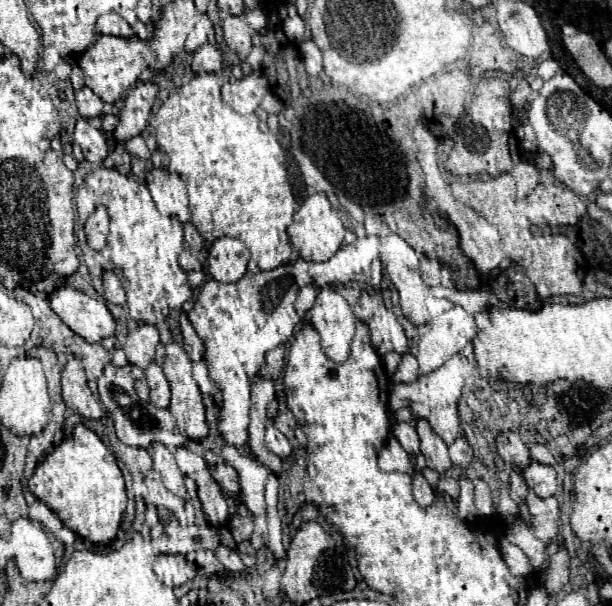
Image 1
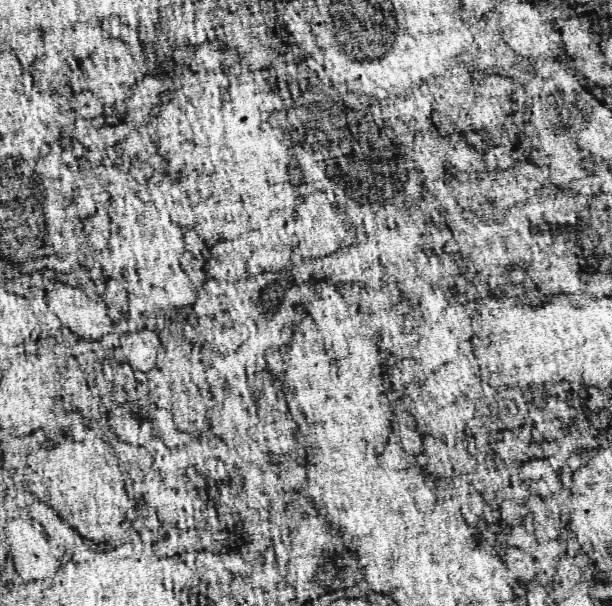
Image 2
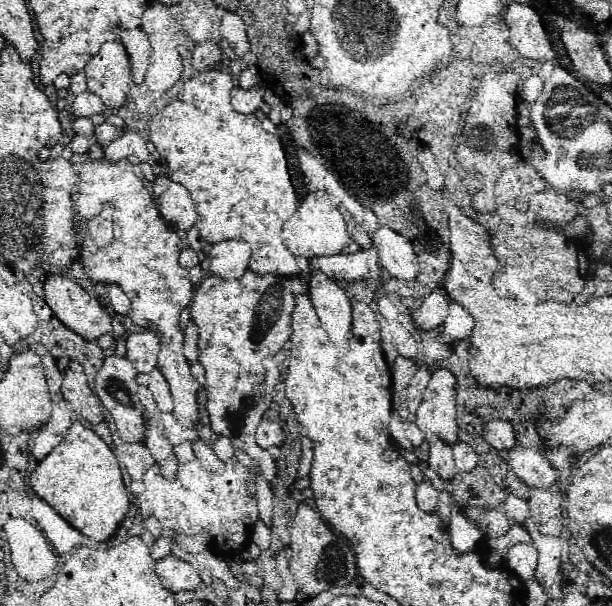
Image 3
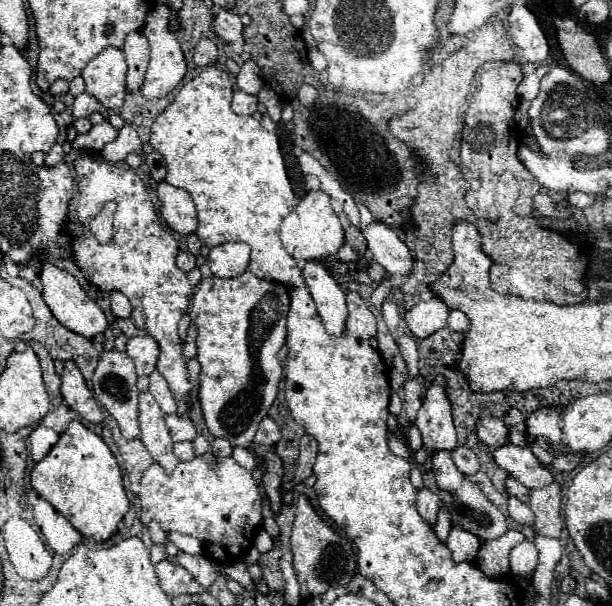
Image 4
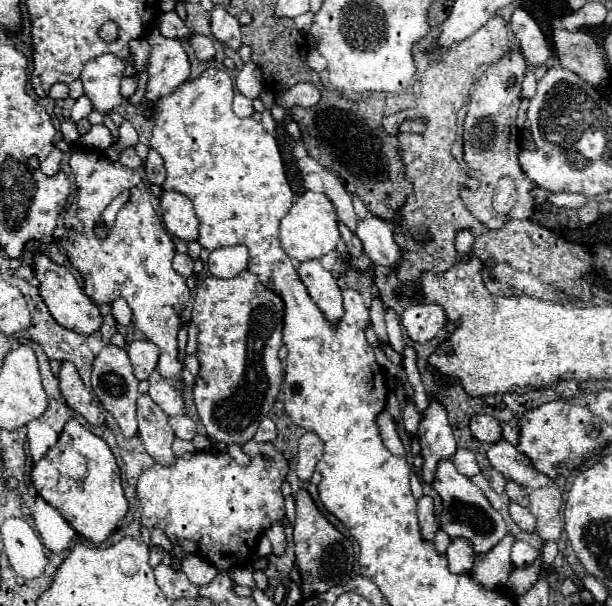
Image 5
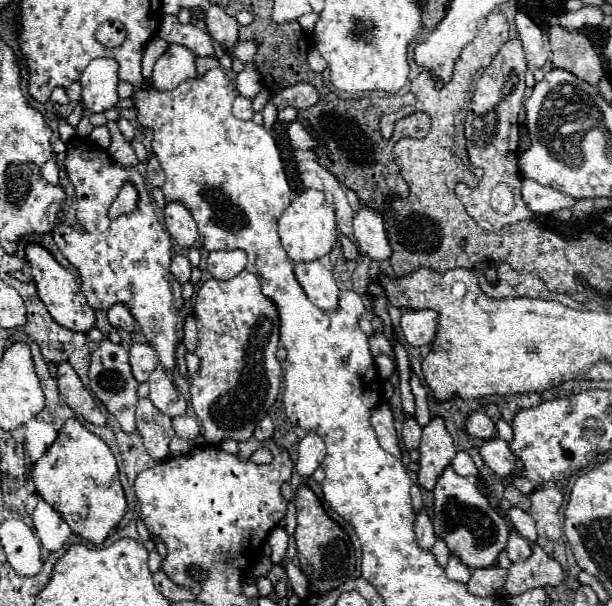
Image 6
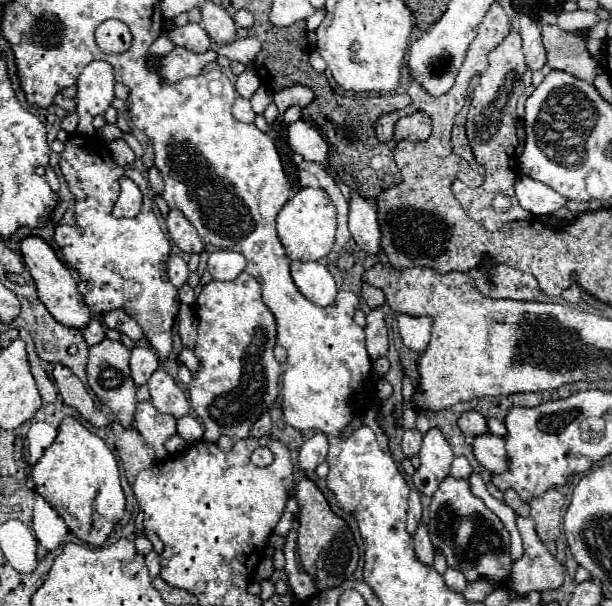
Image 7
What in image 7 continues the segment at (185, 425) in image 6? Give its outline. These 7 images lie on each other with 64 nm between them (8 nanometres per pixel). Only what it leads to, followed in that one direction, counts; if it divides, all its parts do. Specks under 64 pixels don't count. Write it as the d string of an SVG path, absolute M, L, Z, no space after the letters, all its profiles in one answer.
M182 416L176 420L176 430L178 430L178 436L184 438L186 442L196 442L202 438L204 430L200 426L200 422L194 418L194 416Z

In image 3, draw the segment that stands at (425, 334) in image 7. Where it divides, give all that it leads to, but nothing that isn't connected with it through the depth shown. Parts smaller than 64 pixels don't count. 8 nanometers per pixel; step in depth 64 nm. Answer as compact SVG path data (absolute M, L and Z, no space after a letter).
M436 294L436 296L428 296L424 298L422 306L414 312L414 322L420 328L438 328L444 322L448 310L448 298L444 294Z

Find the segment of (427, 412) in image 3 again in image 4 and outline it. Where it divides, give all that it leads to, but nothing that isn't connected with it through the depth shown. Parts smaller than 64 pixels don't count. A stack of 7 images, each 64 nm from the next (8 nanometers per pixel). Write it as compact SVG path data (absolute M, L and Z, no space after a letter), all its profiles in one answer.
M442 376L434 378L430 388L426 390L424 404L418 410L416 426L422 432L424 444L430 452L434 450L452 450L456 448L456 428L452 422L450 400L444 390L446 380Z

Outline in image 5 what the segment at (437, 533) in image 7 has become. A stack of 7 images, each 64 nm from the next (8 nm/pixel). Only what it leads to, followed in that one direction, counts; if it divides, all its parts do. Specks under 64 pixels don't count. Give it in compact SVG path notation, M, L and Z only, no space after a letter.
M440 460L438 468L436 468L436 476L434 476L434 488L440 494L442 506L444 506L444 510L438 516L440 528L450 538L466 536L468 540L472 540L474 552L482 554L482 552L488 552L490 548L494 548L508 534L502 514L496 508L492 508L492 504L486 500L486 496L480 492L480 488L468 476L462 476L450 460Z

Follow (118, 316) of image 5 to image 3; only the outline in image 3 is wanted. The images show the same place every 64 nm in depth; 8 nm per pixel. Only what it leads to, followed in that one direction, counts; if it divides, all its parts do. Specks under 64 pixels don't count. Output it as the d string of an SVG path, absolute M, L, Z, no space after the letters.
M110 284L110 286L108 286L108 296L110 296L110 304L114 306L114 310L116 310L118 314L128 314L128 312L130 312L130 298L122 292L120 286Z

